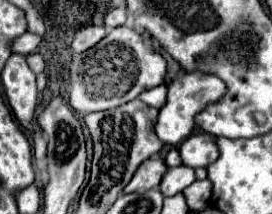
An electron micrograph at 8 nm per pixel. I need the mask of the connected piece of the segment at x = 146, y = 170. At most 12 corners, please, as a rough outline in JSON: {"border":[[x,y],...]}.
{"border":[[162,157],[146,159],[124,193],[158,187],[166,165]]}

